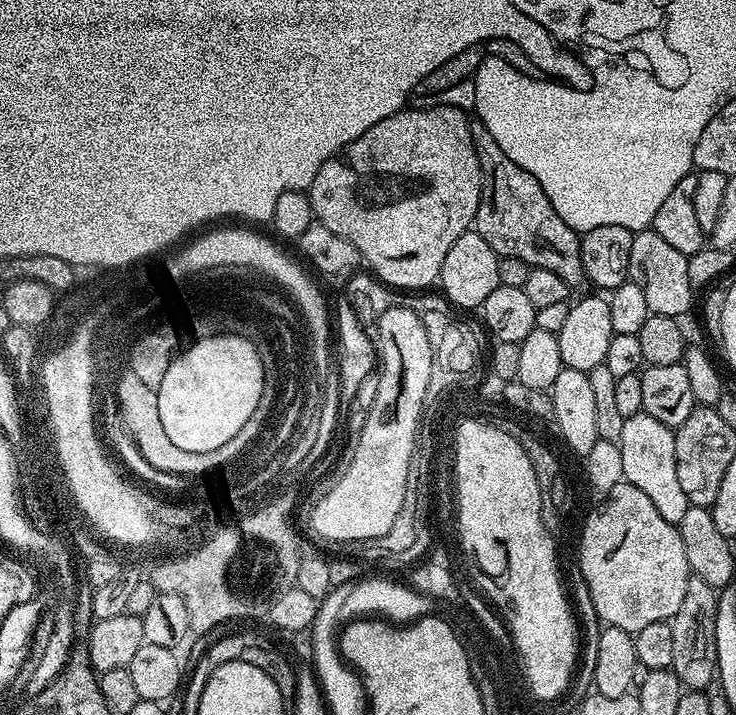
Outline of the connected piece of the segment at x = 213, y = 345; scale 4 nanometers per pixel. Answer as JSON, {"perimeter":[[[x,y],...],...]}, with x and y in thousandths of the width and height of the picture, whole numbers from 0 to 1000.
{"perimeter":[[[292,469],[257,480],[245,495],[247,502],[238,503],[232,517],[226,517],[223,548],[217,548],[217,582],[223,582],[223,600],[249,627],[293,627],[293,621],[310,615],[326,593],[340,594],[340,582],[345,579],[357,543],[359,520],[352,490],[332,470]]]}

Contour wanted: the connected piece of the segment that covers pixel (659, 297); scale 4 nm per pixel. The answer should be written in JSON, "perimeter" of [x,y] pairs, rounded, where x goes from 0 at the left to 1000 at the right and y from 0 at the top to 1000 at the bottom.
{"perimeter":[[[876,322],[860,329],[853,392],[872,400],[882,438],[893,436],[901,442],[929,445],[939,434],[943,404],[938,400],[938,389],[932,383],[933,371],[935,359],[921,355],[921,350],[916,350],[916,344],[910,344],[891,324]]]}

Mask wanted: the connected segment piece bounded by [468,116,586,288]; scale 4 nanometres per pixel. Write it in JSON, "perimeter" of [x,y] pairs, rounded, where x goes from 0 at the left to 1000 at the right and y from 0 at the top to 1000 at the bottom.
{"perimeter":[[[640,164],[636,175],[640,197],[645,200],[645,214],[649,215],[651,229],[658,243],[656,271],[652,273],[644,322],[664,340],[666,347],[678,359],[708,361],[719,373],[750,378],[765,393],[769,393],[774,403],[783,403],[788,394],[791,397],[796,387],[789,366],[787,326],[769,316],[764,305],[758,303],[758,297],[749,288],[731,252],[719,239],[698,228],[696,222],[688,221],[686,211],[677,204],[670,187],[651,164]]]}

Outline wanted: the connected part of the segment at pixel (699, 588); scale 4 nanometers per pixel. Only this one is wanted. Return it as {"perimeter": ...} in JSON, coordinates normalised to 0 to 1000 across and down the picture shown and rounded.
{"perimeter":[[[936,804],[927,848],[921,848],[921,859],[916,859],[910,869],[910,887],[916,891],[916,926],[912,936],[931,964],[957,965],[974,950],[971,866],[977,841],[974,824],[954,814],[954,808]]]}

